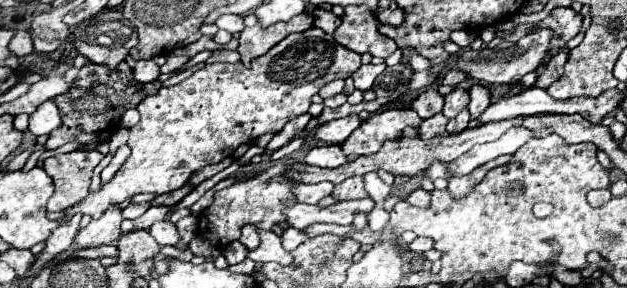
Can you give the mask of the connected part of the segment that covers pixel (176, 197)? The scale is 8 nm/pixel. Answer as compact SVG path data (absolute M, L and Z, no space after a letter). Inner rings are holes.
M188 181L186 187L182 185L182 189L176 189L176 191L168 193L168 195L160 195L160 197L156 197L156 199L152 201L152 205L176 205L176 203L180 203L192 189L194 189L194 185Z

